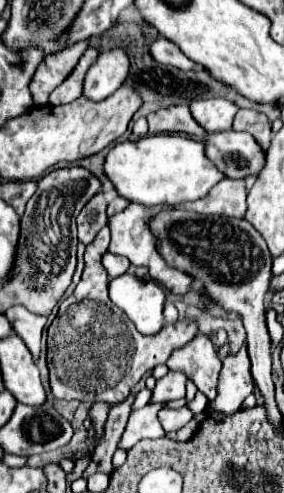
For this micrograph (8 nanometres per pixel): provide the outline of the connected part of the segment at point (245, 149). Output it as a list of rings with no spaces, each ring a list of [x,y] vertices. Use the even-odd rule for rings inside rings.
[[[214,132],[206,140],[206,156],[228,178],[258,176],[266,166],[266,150],[248,132]]]

